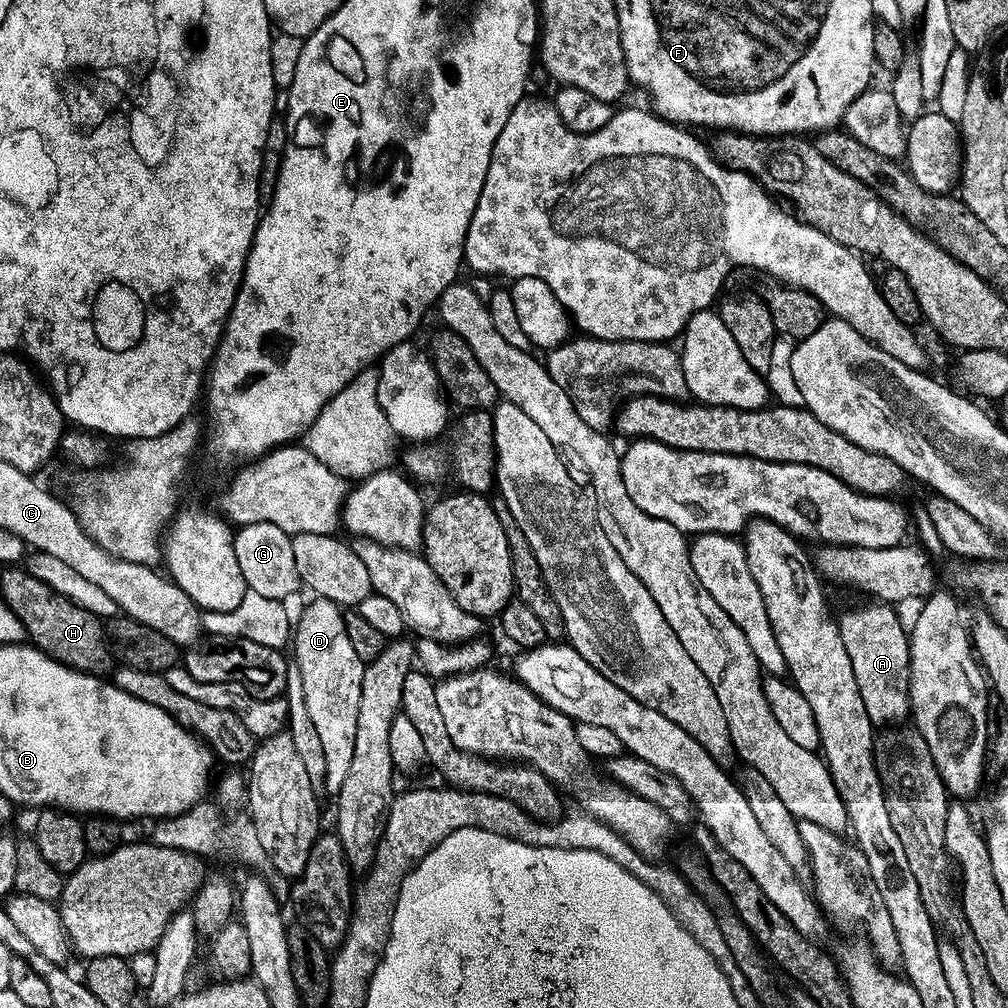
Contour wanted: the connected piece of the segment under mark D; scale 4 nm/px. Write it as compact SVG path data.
M313 597L299 614L296 620L296 626L294 628L294 660L292 656L292 662L296 664L295 671L302 678L302 680L308 680L308 702L306 704L306 709L309 711L310 718L314 722L314 727L318 730L319 741L322 742L322 750L325 751L325 770L326 783L328 782L330 788L335 790L339 788L342 778L346 776L346 770L350 766L350 758L353 754L353 738L356 733L356 718L358 716L358 698L360 697L360 687L362 686L363 670L365 668L365 663L360 660L357 651L354 650L353 643L350 642L348 634L346 634L346 626L344 625L344 615L339 608L339 605L336 605L330 602L329 599L322 599L320 597Z

